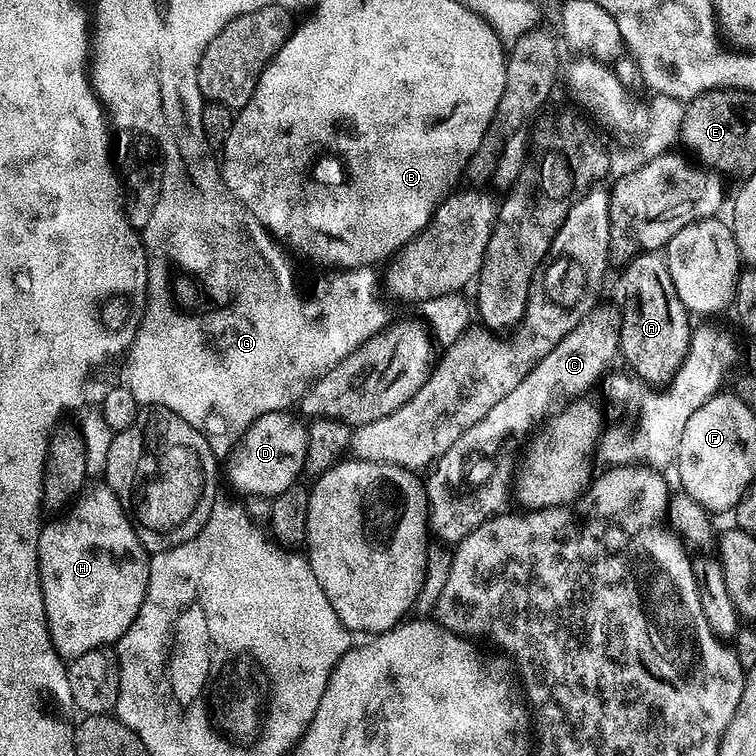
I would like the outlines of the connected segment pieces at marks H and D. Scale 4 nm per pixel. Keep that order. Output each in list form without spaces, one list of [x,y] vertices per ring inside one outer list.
[[[85,487],[72,501],[62,518],[52,518],[40,529],[38,538],[38,574],[46,610],[46,622],[52,644],[65,661],[87,652],[107,649],[130,630],[148,589],[148,562],[150,556],[140,545],[132,530],[132,523],[122,510],[111,488]]]
[[[291,411],[267,412],[262,414],[242,434],[235,448],[227,457],[228,480],[240,491],[249,496],[273,497],[282,494],[290,485],[301,479],[306,460],[308,429]]]

